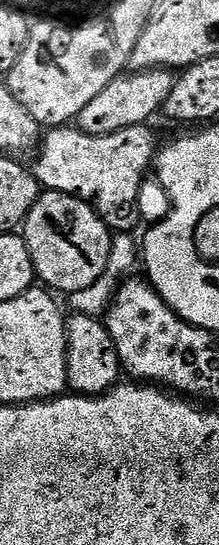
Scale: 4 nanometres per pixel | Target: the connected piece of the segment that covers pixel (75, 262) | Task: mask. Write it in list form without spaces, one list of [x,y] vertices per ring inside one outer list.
[[[41,192],[24,220],[22,236],[30,251],[37,278],[57,294],[71,295],[89,289],[108,266],[113,234],[96,210],[77,197]]]

